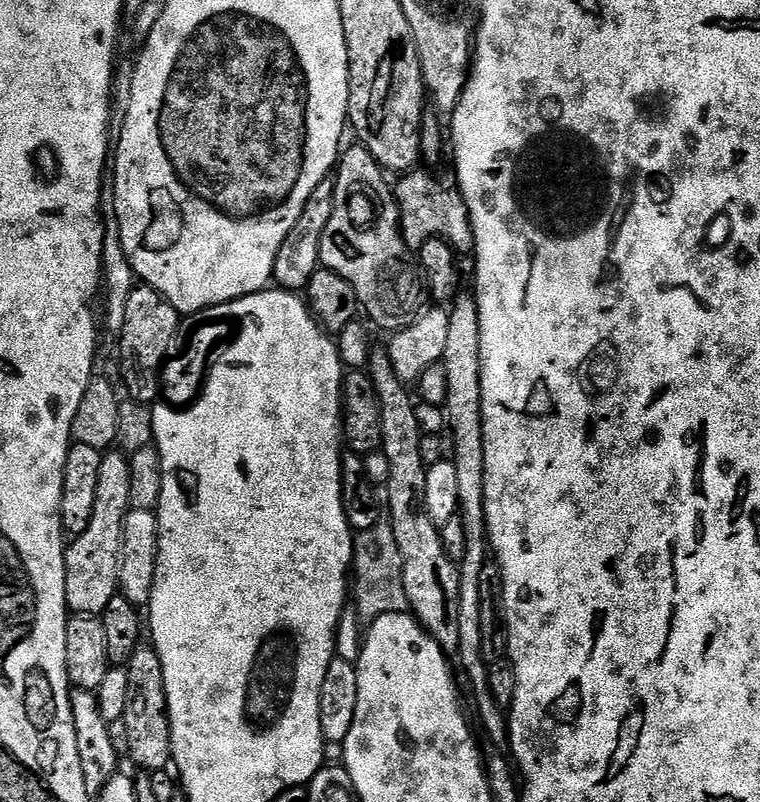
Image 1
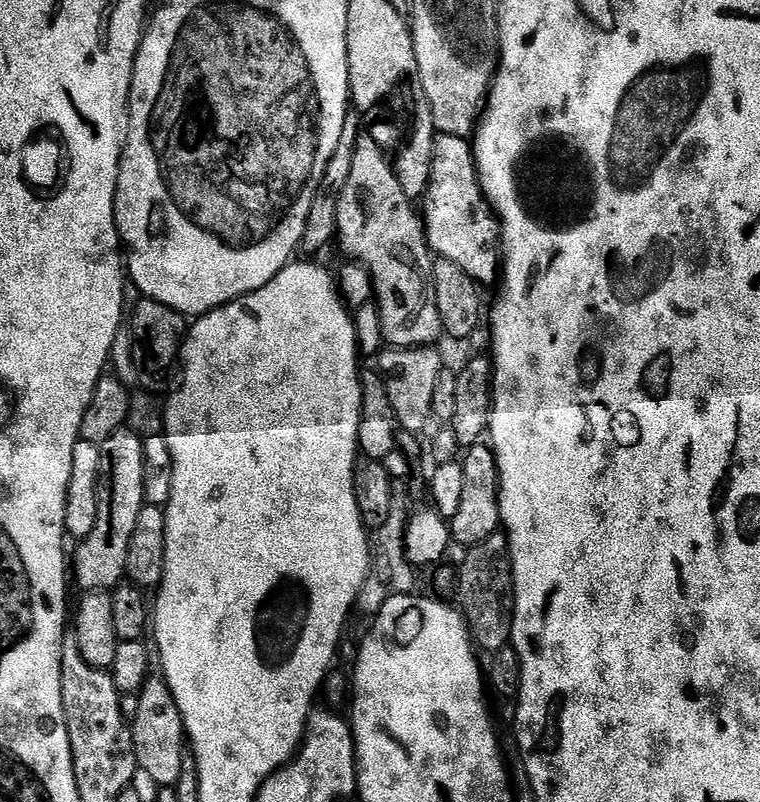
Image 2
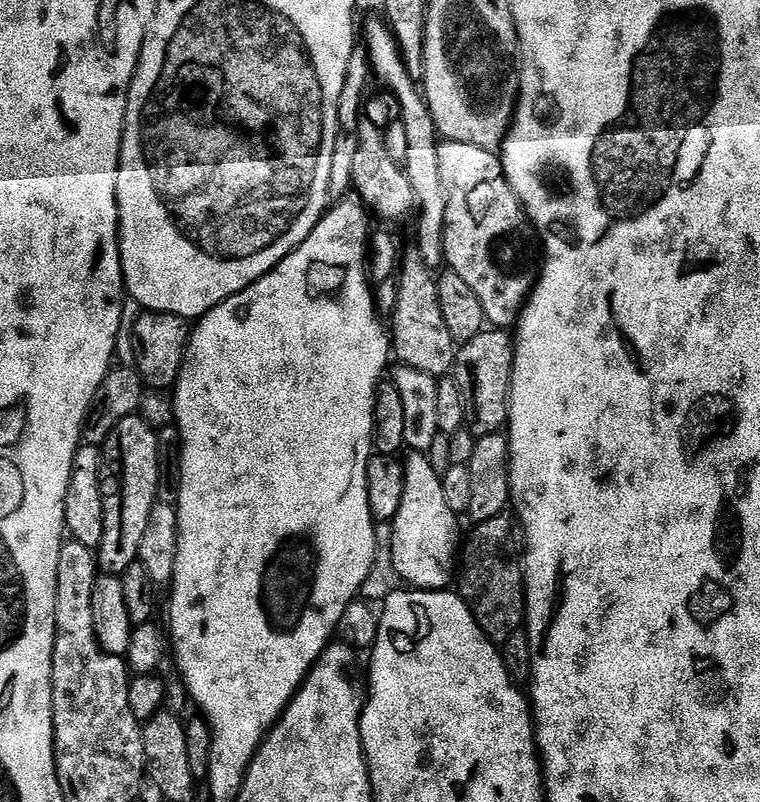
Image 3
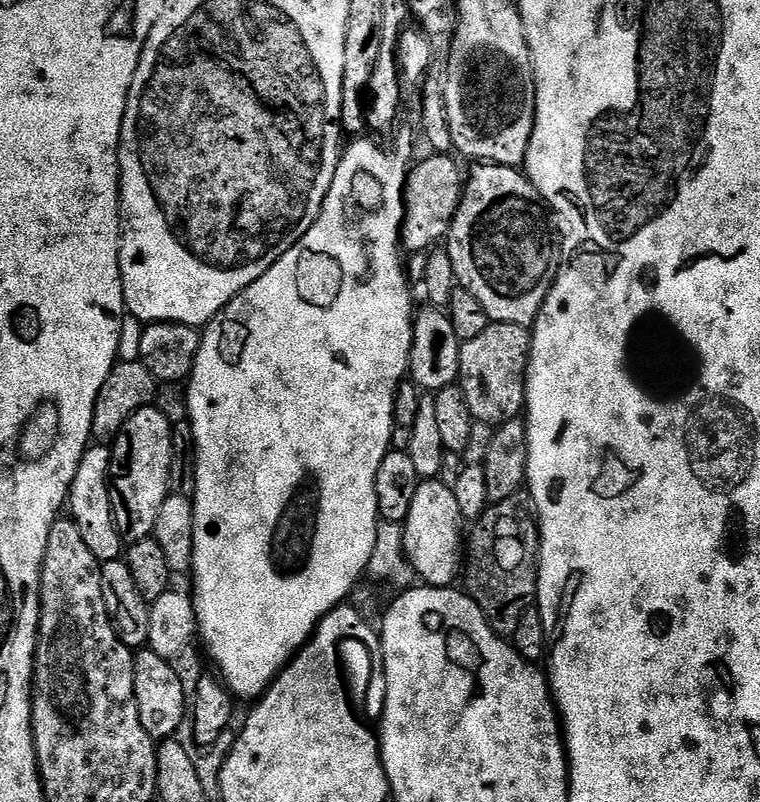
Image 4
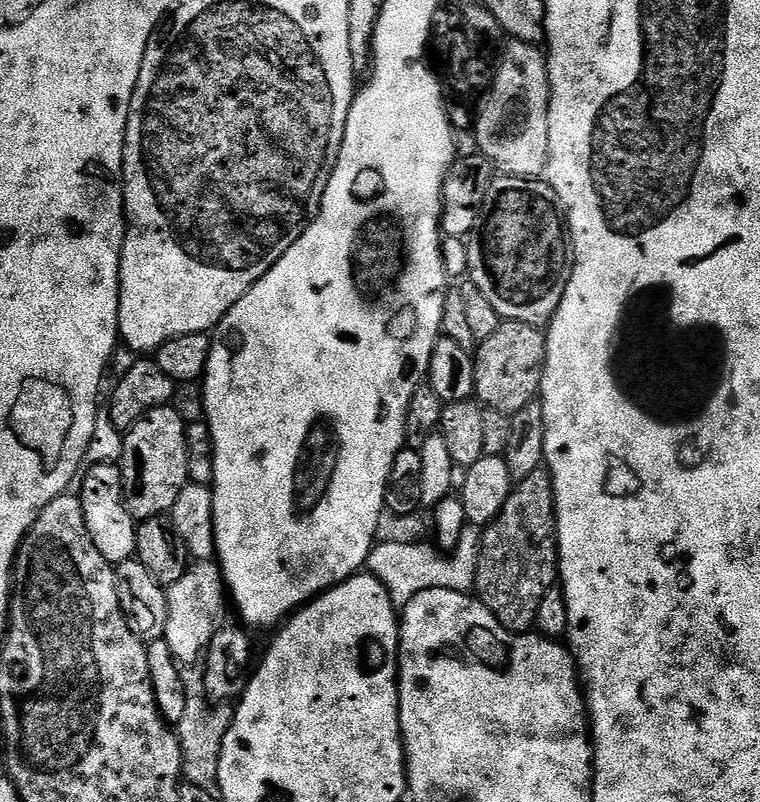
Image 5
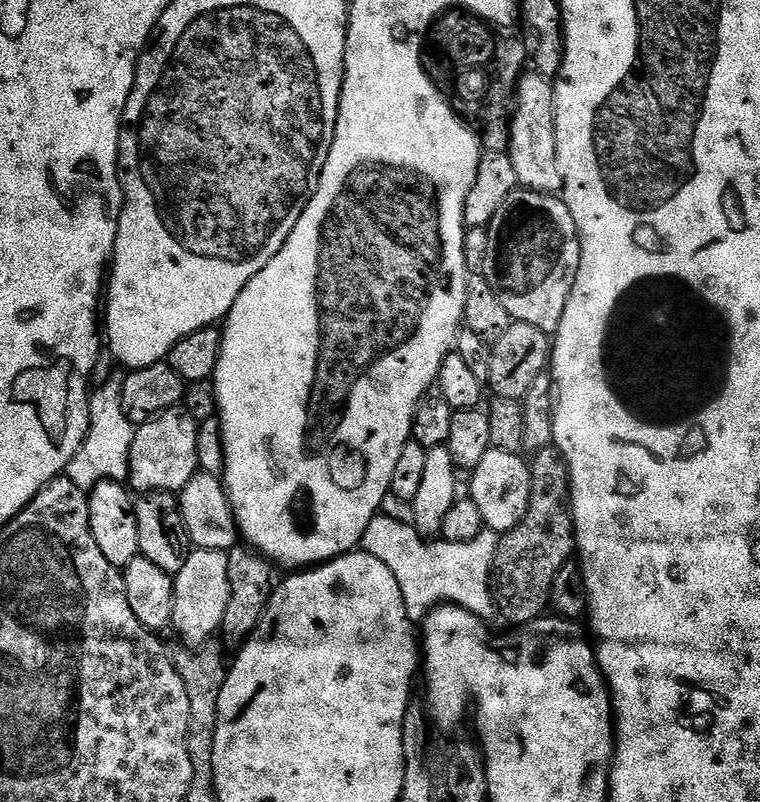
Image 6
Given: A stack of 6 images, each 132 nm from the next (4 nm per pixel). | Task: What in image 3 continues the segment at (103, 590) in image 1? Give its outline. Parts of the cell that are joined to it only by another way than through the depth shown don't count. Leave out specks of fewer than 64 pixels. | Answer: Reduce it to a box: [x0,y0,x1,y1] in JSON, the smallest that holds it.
[98,414,160,577]

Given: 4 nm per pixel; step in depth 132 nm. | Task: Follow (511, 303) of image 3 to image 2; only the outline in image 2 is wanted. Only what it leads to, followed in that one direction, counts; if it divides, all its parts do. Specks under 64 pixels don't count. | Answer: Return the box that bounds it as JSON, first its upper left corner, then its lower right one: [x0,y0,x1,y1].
[422,133,502,285]

